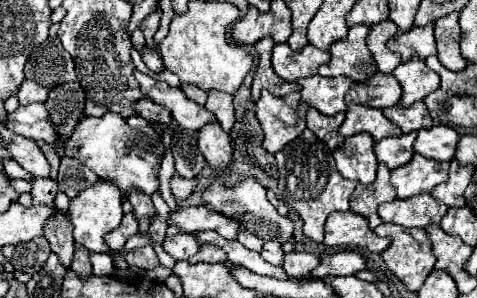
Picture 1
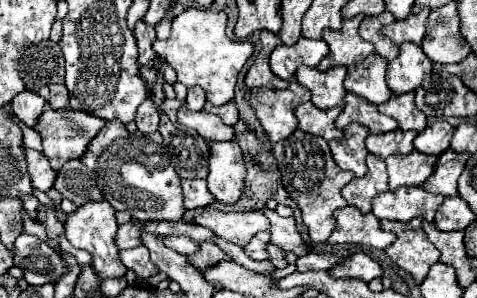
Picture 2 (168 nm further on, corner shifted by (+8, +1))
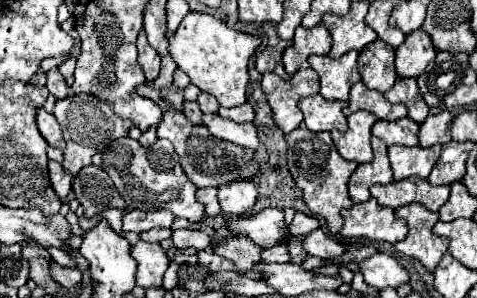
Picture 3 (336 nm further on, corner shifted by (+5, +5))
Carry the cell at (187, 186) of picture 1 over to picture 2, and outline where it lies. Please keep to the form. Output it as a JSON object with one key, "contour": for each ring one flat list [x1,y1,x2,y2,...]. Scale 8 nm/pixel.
{"contour":[[182,179,182,191,184,191,184,207,186,209,198,209,206,207,214,201,212,193,208,193,206,180,204,179]]}

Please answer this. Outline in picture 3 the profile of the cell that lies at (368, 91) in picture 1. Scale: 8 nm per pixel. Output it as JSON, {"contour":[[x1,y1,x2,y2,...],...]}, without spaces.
{"contour":[[377,39,359,53,357,67,361,73,361,81,369,89,377,89,385,93,397,81,397,73,393,65,393,51,395,51,393,47,387,47,387,43]]}

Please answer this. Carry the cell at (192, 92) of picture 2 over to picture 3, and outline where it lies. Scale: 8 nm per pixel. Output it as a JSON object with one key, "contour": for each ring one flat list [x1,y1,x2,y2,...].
{"contour":[[201,93,197,103,199,103,203,113,217,113,219,111,219,101,213,95,209,95,209,93]]}

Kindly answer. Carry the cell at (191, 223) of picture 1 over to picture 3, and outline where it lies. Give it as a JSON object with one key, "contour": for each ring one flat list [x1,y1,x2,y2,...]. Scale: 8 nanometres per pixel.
{"contour":[[263,209,259,215,241,217,229,223,229,229,245,233,253,243,261,247,275,247,279,243,287,243,291,235,285,215,281,209]]}

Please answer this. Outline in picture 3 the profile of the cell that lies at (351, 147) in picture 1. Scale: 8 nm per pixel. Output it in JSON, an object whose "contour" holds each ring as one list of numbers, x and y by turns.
{"contour":[[359,111,359,113,351,113,347,121,349,121,349,129,345,133,331,131,333,143,339,155,343,155,345,159,367,163,369,159,373,159,369,139,371,139,371,127,377,119,369,111]]}

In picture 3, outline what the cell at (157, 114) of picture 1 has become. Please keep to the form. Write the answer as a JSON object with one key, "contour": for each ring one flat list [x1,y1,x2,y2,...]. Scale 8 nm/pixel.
{"contour":[[185,101,185,105,183,105,183,115,193,123,193,125,203,125,203,121,201,121,201,109,199,109,199,105,195,103,195,101]]}

